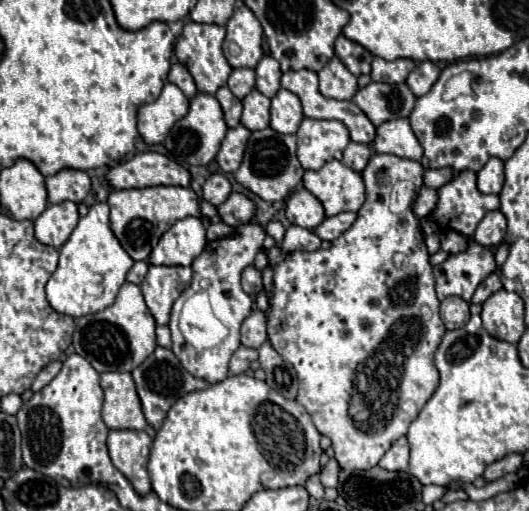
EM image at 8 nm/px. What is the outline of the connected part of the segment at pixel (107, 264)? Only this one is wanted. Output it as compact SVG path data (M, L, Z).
M95 204L89 208L59 250L59 264L47 282L49 304L67 316L81 318L91 312L101 312L115 302L119 288L125 284L125 276L135 260L123 250L119 240L109 228L109 206Z

